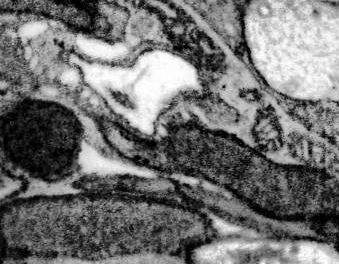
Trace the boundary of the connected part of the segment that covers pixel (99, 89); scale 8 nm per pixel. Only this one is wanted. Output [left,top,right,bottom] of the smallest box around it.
[60,47,210,141]

